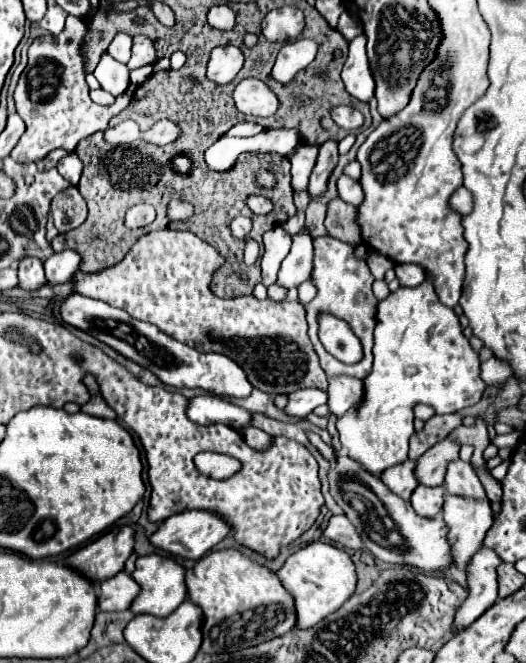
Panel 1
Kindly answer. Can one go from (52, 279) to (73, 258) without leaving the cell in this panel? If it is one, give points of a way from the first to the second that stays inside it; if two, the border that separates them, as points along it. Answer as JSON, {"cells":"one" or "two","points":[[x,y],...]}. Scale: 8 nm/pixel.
{"cells":"one","points":[[64,270]]}

